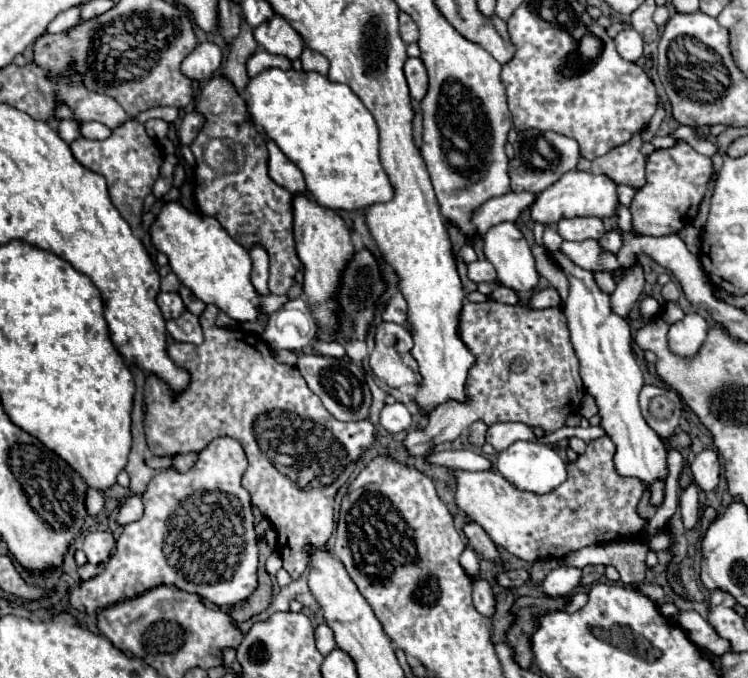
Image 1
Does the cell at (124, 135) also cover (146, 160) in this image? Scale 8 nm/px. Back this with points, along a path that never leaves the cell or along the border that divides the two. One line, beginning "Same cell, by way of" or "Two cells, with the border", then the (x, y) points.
Same cell, by way of (147, 158)

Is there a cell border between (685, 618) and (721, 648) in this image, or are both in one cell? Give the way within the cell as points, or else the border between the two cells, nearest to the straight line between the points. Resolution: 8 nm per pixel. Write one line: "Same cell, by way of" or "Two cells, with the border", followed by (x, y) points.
Same cell, by way of (704, 628)

